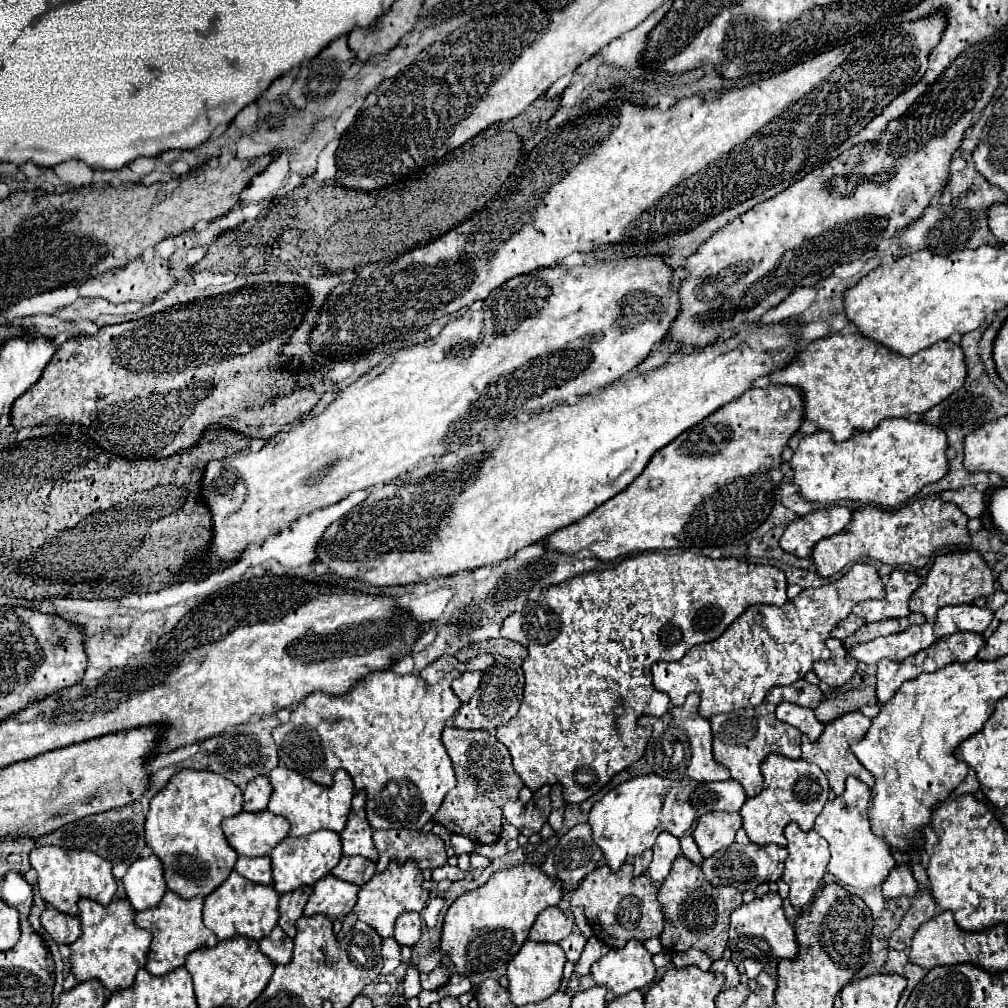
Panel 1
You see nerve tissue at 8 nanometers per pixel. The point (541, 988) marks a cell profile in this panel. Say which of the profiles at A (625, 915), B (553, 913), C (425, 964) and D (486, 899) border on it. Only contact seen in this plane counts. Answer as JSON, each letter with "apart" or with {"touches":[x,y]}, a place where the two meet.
{"A":"apart","B":{"touches":[542,942]},"C":"apart","D":{"touches":[516,952]}}

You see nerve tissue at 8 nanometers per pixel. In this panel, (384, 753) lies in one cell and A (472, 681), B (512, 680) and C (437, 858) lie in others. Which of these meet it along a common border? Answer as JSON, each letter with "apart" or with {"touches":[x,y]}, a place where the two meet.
{"A":{"touches":[455,693]},"B":{"touches":[457,709]},"C":{"touches":[398,828]}}

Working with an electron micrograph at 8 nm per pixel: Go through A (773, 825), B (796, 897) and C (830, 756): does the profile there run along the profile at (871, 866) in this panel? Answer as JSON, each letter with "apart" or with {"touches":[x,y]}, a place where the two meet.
{"A":{"touches":[818,814]},"B":{"touches":[827,844]},"C":{"touches":[858,779]}}

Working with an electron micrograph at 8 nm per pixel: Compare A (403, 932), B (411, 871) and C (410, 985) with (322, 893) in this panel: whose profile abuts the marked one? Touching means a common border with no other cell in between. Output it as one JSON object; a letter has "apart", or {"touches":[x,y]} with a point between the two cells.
{"A":"apart","B":{"touches":[357,898]},"C":"apart"}

